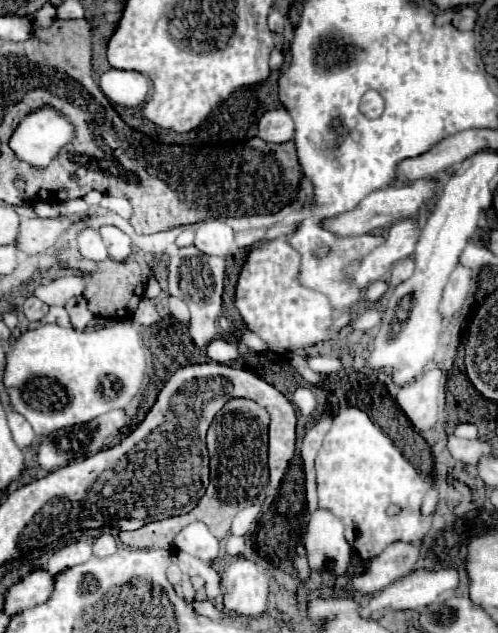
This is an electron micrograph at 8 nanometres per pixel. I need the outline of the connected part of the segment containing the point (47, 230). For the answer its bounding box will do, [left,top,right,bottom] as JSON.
[17,216,79,254]

